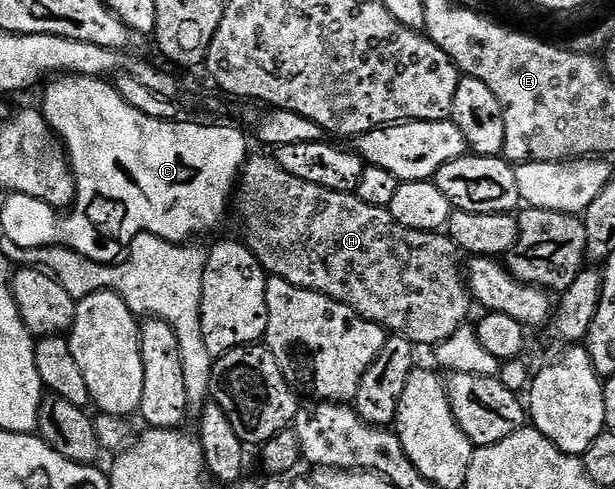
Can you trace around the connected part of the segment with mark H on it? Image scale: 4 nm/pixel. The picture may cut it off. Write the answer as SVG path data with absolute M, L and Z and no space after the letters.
M251 155L242 165L242 174L236 181L232 197L232 212L233 215L234 212L238 215L238 224L242 227L242 233L240 233L242 243L252 250L252 254L262 263L262 268L267 274L284 278L288 282L292 282L292 286L307 288L333 300L339 300L341 304L347 304L352 310L356 310L356 314L368 318L368 322L376 322L380 327L385 328L387 333L406 336L415 346L443 344L448 338L452 338L452 334L456 334L456 330L463 328L469 321L466 319L470 316L470 304L472 305L470 286L466 283L463 265L461 263L458 265L459 249L455 248L449 235L442 232L408 230L404 226L400 226L400 222L396 222L396 218L392 218L389 210L368 206L368 202L364 202L353 192L337 192L328 190L324 186L312 186L312 182L304 182L301 178L288 174L288 170L284 170L278 165L277 159L273 155Z

